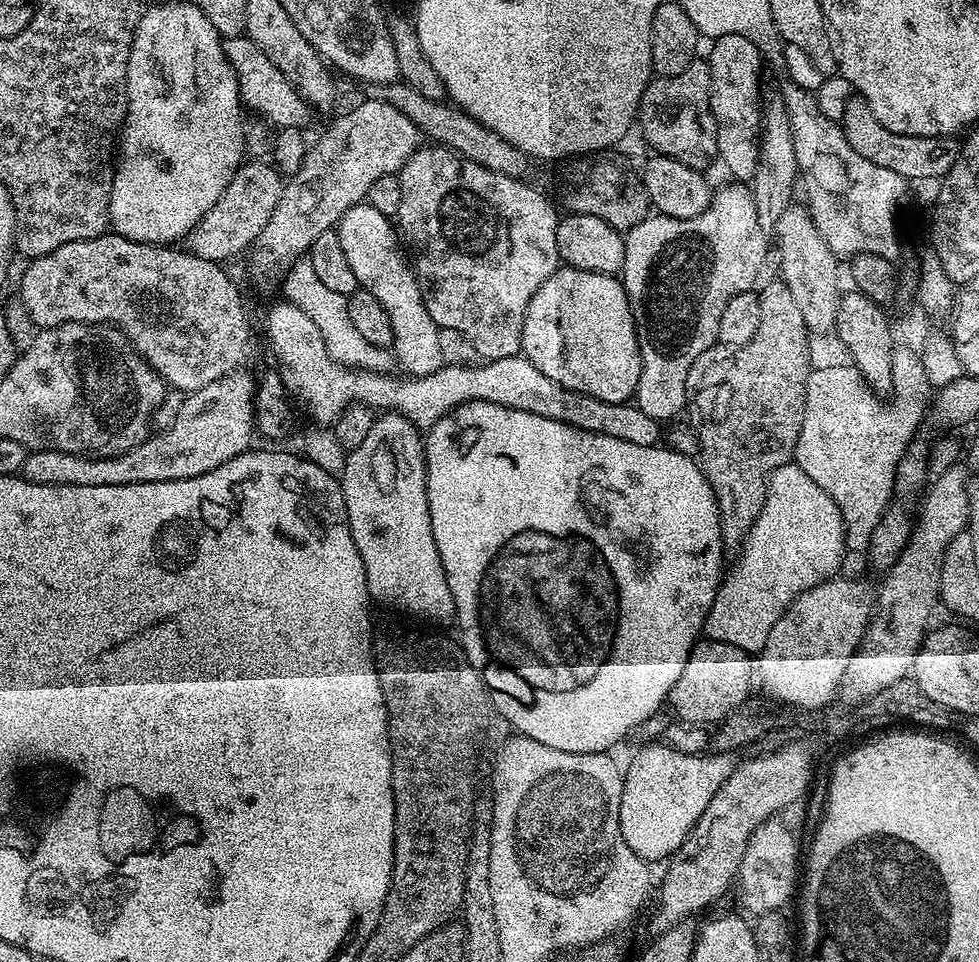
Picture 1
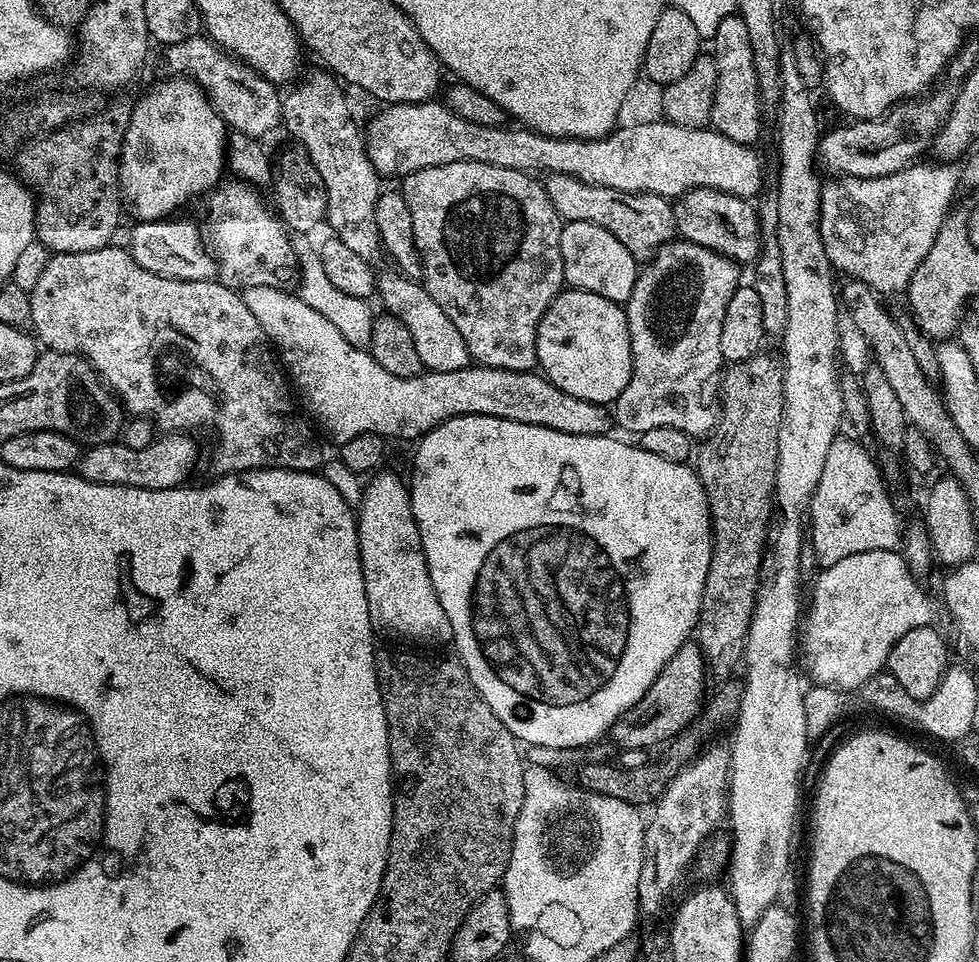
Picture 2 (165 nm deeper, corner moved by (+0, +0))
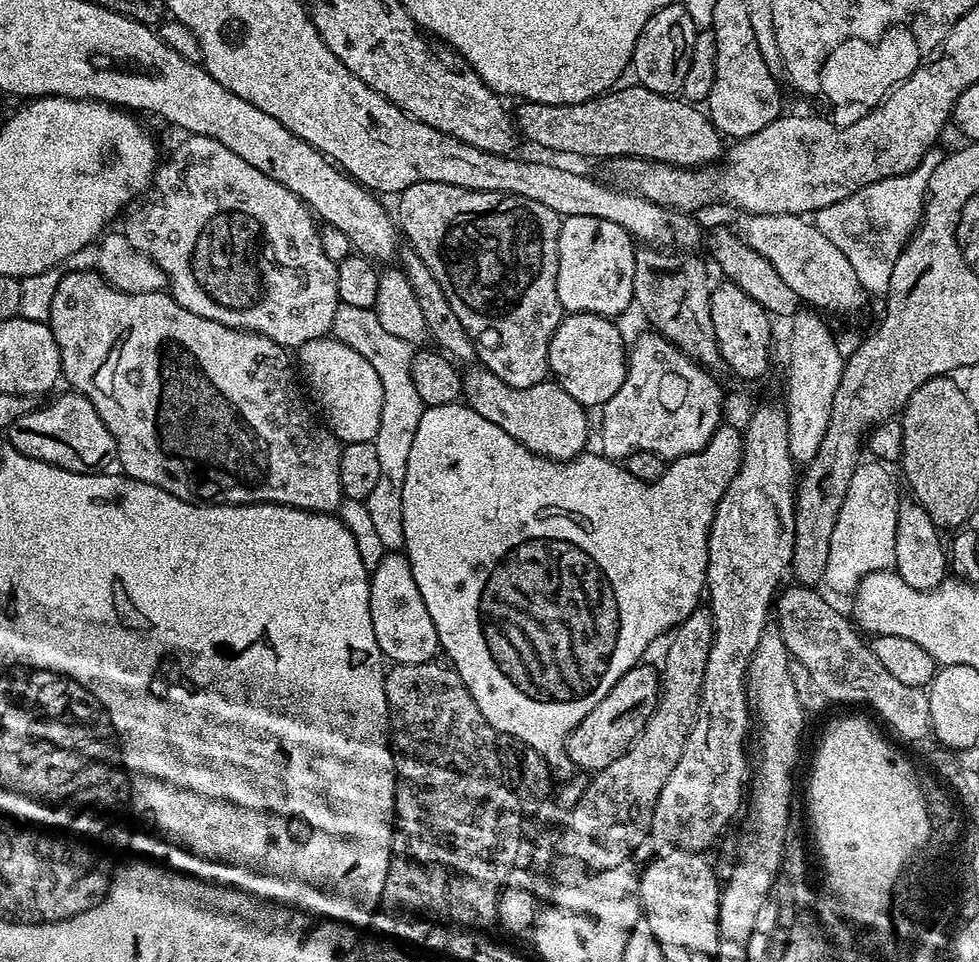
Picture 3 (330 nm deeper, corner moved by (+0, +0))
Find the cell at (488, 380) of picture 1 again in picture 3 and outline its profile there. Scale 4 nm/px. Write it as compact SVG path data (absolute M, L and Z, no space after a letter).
M335 338L310 340L298 348L298 368L302 373L323 423L341 445L375 441L378 424L386 411L384 387L370 362L350 346Z

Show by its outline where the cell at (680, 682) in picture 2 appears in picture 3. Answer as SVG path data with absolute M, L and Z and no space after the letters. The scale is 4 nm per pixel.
M641 662L622 674L622 678L614 682L610 694L606 694L606 698L602 698L602 702L598 702L598 706L594 706L594 710L590 710L590 714L586 714L586 718L582 718L568 736L566 751L577 769L595 774L610 766L610 762L622 758L652 716L661 687L662 680L657 669L655 672L648 662Z

